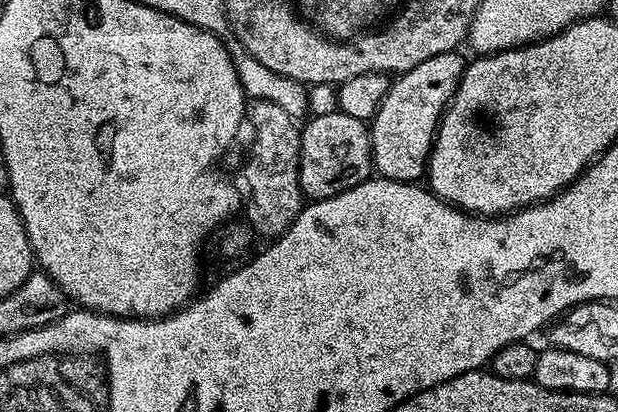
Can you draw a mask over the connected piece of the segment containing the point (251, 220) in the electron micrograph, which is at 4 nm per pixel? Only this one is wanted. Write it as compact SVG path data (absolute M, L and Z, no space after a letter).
M260 99L250 100L245 119L248 124L255 123L255 140L251 143L247 164L243 167L243 179L247 182L245 219L254 232L278 237L289 229L289 225L293 225L305 206L305 196L299 180L301 127L289 113L285 113L285 109L281 109L281 105Z

